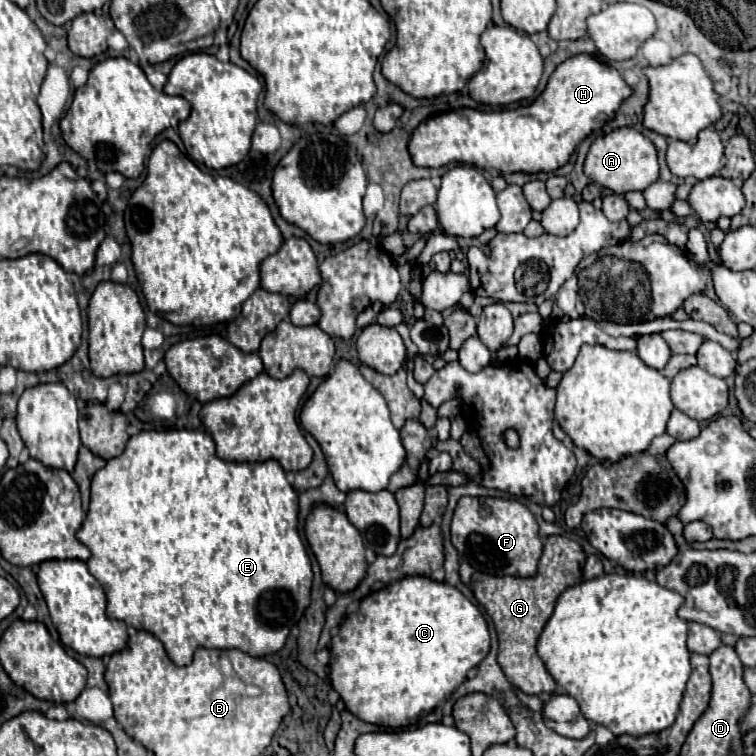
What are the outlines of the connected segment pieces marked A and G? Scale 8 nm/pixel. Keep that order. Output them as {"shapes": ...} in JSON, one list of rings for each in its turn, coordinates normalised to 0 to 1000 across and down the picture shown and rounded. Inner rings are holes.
{"shapes":[[[[819,169],[808,177],[790,183],[782,190],[776,212],[774,212],[774,230],[784,241],[811,251],[813,257],[829,257],[837,251],[851,254],[856,246],[861,246],[864,241],[872,238],[869,198],[866,198],[864,188],[858,183],[853,183],[848,175],[843,175],[837,169]]],[[[726,709],[718,725],[718,735],[713,741],[713,754],[705,765],[679,765],[679,762],[642,762],[636,757],[626,759],[626,786],[631,796],[649,815],[657,841],[660,841],[660,865],[657,876],[665,884],[671,899],[694,918],[702,921],[731,921],[739,915],[731,894],[724,889],[718,873],[710,868],[710,847],[731,812],[734,796],[745,780],[753,775],[769,772],[771,749],[774,749],[771,725],[747,712],[747,709]]]]}

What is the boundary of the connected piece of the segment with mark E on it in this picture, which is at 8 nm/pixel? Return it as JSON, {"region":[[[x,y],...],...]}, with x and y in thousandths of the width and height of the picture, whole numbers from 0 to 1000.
{"region":[[[226,569],[226,571],[187,571],[173,577],[165,598],[155,606],[147,606],[139,619],[134,619],[120,635],[120,667],[118,680],[102,704],[102,712],[120,728],[120,738],[115,741],[118,757],[134,770],[142,786],[142,815],[152,820],[163,820],[165,825],[200,836],[208,841],[224,870],[234,881],[247,881],[255,876],[255,865],[261,857],[316,857],[329,868],[353,868],[374,857],[382,833],[396,823],[398,812],[409,802],[411,783],[411,741],[393,704],[393,680],[396,680],[396,659],[388,643],[377,632],[377,622],[366,608],[353,608],[345,614],[316,614],[287,606],[282,579],[269,569]]]}

